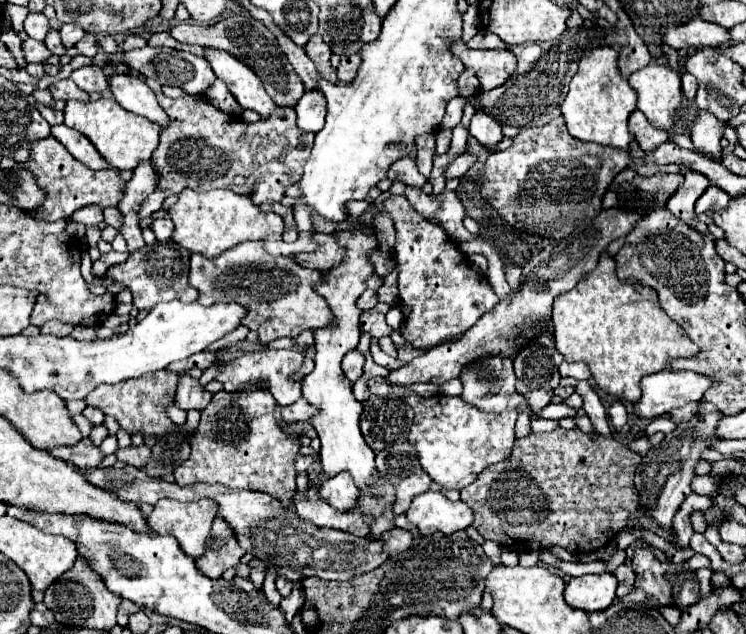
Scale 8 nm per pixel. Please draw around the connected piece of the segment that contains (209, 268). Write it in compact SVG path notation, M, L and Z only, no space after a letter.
M243 242L217 258L191 254L189 284L199 292L197 302L209 306L217 300L237 300L239 304L249 306L243 324L249 330L259 332L259 342L263 344L283 336L295 338L307 328L317 330L333 324L333 314L327 302L315 290L319 280L319 270L303 268L291 258L273 258L263 250L263 242Z

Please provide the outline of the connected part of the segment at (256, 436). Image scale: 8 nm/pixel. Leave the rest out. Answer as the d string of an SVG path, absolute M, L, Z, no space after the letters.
M219 390L211 404L201 412L199 428L191 438L189 458L175 468L173 476L179 486L197 482L223 484L227 488L247 488L267 492L285 508L295 508L295 458L299 452L299 434L287 434L275 420L275 398L269 390L251 390L229 394Z

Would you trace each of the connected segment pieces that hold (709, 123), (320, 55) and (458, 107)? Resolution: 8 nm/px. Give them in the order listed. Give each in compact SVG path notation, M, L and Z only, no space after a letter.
M699 112L693 126L691 126L691 140L693 146L699 154L709 154L709 156L721 156L723 148L719 140L723 138L723 128L725 124L715 120L709 112Z
M319 34L311 36L311 40L309 40L307 46L305 46L305 52L307 52L307 56L315 62L319 74L321 74L325 80L329 80L331 84L337 84L337 76L335 76L335 72L333 72L333 68L331 68L331 64L329 64L331 48L323 42L323 38L321 38Z
M461 96L453 98L453 100L447 104L447 112L445 112L445 118L443 118L441 126L453 130L453 128L459 124L461 116L463 116L463 108L465 108L465 104L467 104L465 98L461 98Z

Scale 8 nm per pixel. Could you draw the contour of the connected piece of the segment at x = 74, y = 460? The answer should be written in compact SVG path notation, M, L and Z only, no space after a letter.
M83 438L79 440L77 444L73 446L59 446L59 448L51 448L49 450L51 456L55 458L61 458L77 468L95 468L99 466L99 462L103 460L103 454L99 452L97 446L93 446L89 442L89 438Z

